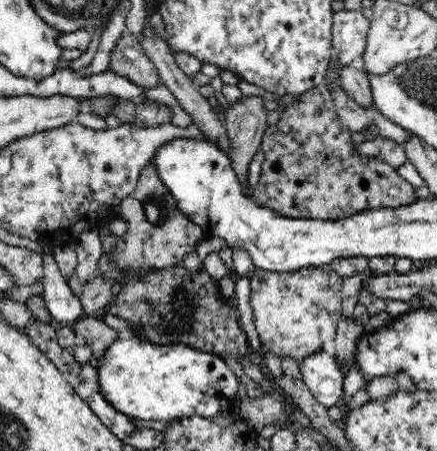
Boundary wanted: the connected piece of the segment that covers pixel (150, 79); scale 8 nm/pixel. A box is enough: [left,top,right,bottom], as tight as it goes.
[109,32,161,88]

